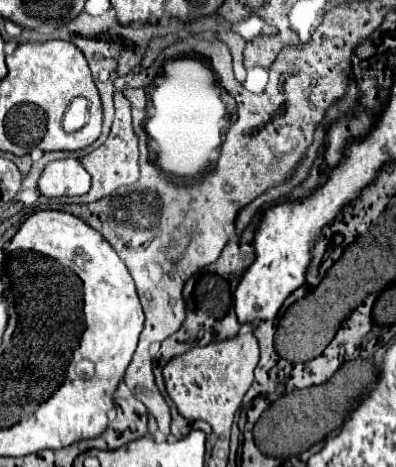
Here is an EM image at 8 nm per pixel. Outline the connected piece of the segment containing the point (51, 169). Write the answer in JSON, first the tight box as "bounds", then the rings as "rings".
{"bounds":[39,158,91,198],"rings":[[[75,158],[49,162],[39,178],[39,192],[45,198],[61,196],[81,196],[87,194],[91,186],[91,176]]]}

